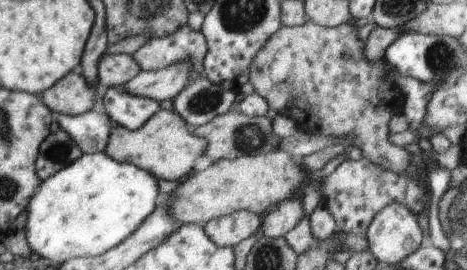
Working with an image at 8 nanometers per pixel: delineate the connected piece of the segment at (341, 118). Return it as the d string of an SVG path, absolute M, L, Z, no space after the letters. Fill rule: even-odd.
M308 19L304 25L298 27L283 26L269 39L265 48L258 52L251 67L249 82L254 85L255 93L268 102L270 109L278 110L278 113L293 118L299 128L330 136L349 136L354 140L350 148L359 146L363 157L371 162L387 170L404 173L409 177L424 177L429 185L429 210L427 207L424 213L418 215L419 226L425 235L427 233L430 236L435 248L446 252L450 249L450 241L443 231L439 217L439 204L442 196L450 189L451 171L438 165L434 166L429 173L410 169L410 154L405 148L400 148L388 141L389 121L393 115L399 114L403 109L404 98L399 86L387 80L387 72L394 68L384 59L370 63L364 58L365 42L357 38L358 30L354 30L353 24L354 20L338 27L324 27Z

